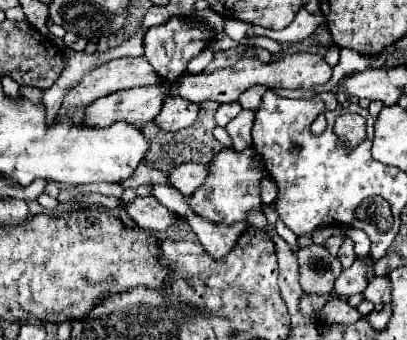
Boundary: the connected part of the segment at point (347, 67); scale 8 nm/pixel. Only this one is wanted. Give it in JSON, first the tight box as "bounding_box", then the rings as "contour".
{"bounding_box":[312,47,370,93],"contour":[[[342,47],[340,49],[340,63],[334,67],[334,73],[330,79],[330,83],[326,85],[320,85],[312,88],[314,93],[329,92],[329,90],[337,85],[338,81],[346,75],[346,73],[352,73],[352,71],[364,71],[370,67],[370,57],[354,51],[354,49],[346,49]]]}

